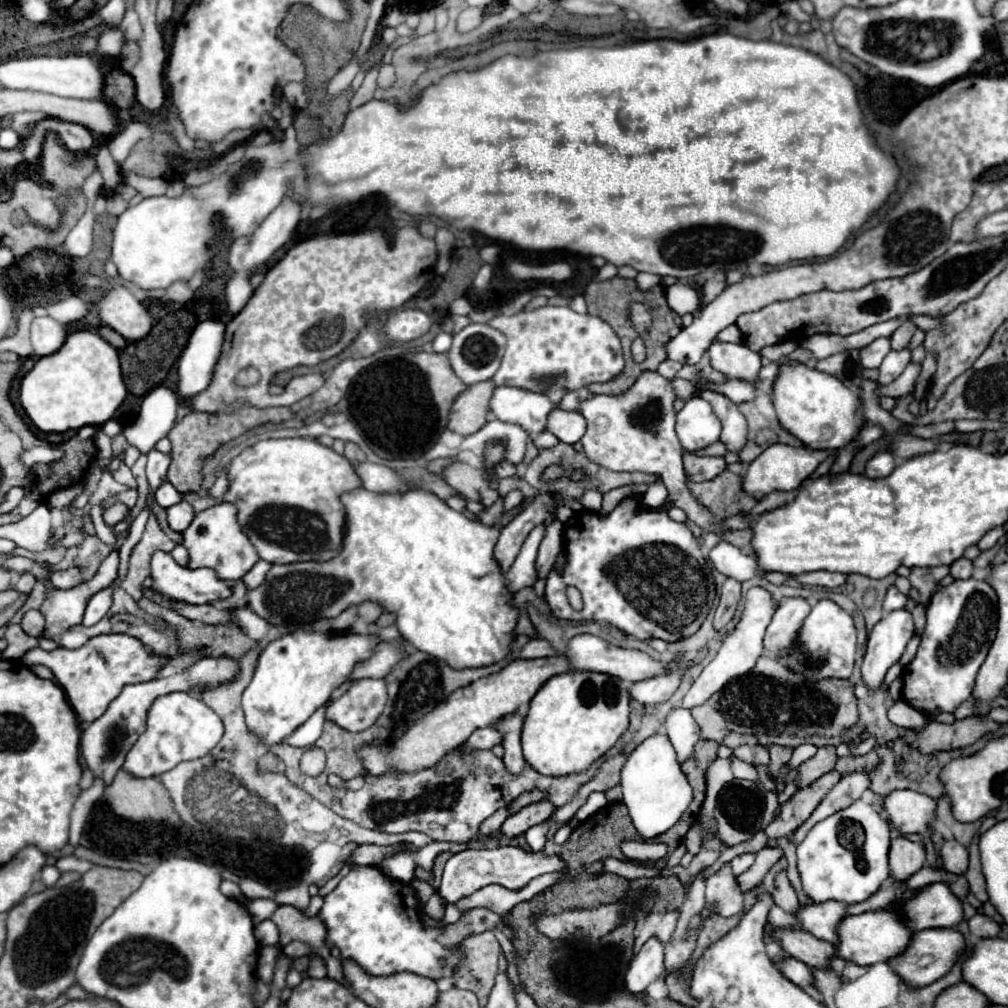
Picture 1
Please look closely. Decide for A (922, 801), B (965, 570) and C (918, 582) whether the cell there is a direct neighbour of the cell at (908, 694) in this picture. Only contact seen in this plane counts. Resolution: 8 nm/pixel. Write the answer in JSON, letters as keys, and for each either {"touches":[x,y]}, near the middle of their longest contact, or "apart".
{"A":"apart","B":{"touches":[964,578]},"C":{"touches":[931,598]}}

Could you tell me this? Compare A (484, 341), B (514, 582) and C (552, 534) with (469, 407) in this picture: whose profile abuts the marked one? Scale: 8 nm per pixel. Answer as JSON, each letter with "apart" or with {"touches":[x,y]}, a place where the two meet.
{"A":{"touches":[479,381]},"B":"apart","C":"apart"}

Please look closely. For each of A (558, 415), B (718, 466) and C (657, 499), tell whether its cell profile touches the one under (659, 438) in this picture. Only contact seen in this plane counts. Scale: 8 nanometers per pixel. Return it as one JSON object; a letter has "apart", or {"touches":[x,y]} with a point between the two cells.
{"A":{"touches":[581,415]},"B":{"touches":[683,466]},"C":{"touches":[667,490]}}

